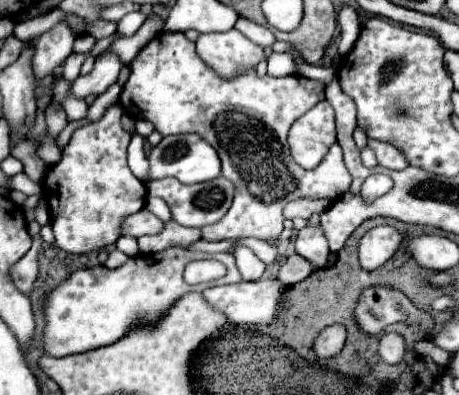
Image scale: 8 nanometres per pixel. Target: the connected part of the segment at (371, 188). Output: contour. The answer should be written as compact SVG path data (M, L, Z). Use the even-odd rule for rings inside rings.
M384 173L370 175L362 185L362 197L364 197L364 201L374 201L376 197L388 193L392 189L392 185L394 185L392 179L388 175L384 175Z

